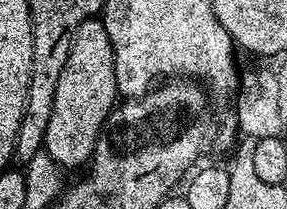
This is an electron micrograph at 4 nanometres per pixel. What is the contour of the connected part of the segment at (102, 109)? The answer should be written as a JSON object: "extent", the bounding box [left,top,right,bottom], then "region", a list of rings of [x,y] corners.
{"extent":[43,17,117,168],"region":[[[98,17],[87,18],[77,28],[73,36],[73,44],[69,48],[69,60],[57,80],[57,96],[53,96],[53,116],[49,116],[49,128],[45,132],[43,145],[45,152],[57,160],[59,166],[70,168],[90,163],[99,134],[107,123],[107,117],[117,105],[117,76],[113,60],[113,44],[109,44],[109,32],[105,32],[102,21]]]}

